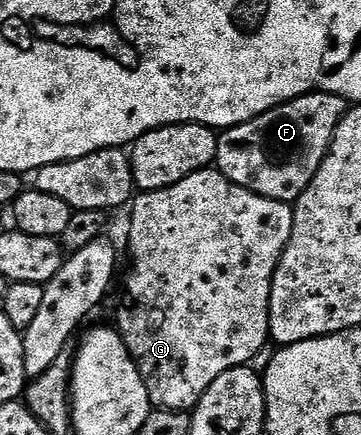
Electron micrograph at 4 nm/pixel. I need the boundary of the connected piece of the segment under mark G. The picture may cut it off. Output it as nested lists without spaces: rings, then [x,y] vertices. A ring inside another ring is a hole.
[[[217,168],[198,170],[189,176],[185,176],[185,180],[181,180],[172,186],[140,193],[130,203],[130,210],[131,271],[128,272],[127,283],[123,286],[123,299],[119,302],[117,329],[141,372],[141,380],[145,380],[145,388],[151,397],[152,407],[190,412],[195,409],[195,405],[199,403],[201,396],[205,396],[209,384],[213,384],[213,380],[217,380],[217,376],[221,376],[221,372],[229,372],[229,368],[254,363],[253,360],[262,352],[263,345],[268,345],[271,332],[269,328],[271,285],[273,284],[273,276],[279,267],[283,250],[291,239],[295,211],[288,203],[254,194],[237,184],[233,184]]]

